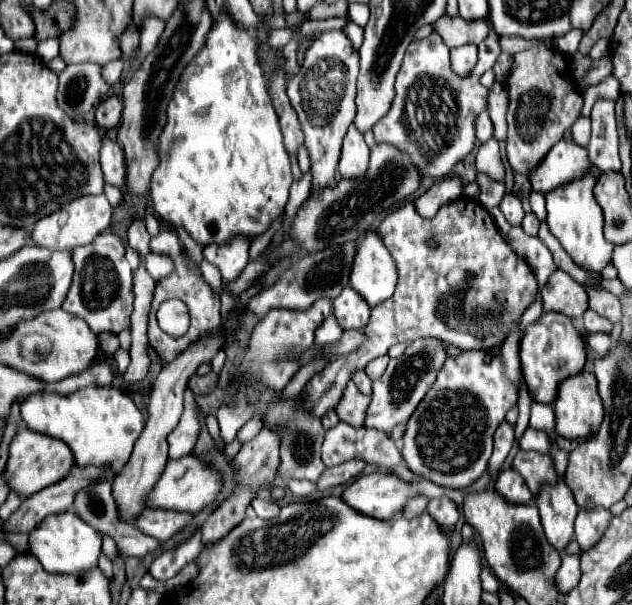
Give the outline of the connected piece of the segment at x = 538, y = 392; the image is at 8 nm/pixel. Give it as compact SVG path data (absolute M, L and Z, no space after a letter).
M545 312L535 324L531 324L521 340L521 372L533 394L535 402L551 404L557 398L561 380L579 374L585 366L585 342L567 316L557 312Z

